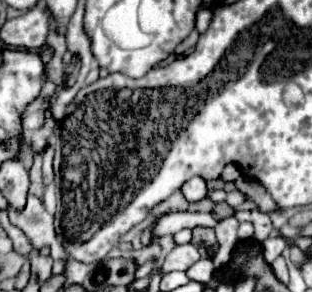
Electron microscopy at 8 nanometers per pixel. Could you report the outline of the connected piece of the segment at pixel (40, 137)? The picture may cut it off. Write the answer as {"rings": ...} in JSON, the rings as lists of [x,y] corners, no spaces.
{"rings":[[[47,111],[47,123],[45,127],[41,127],[37,133],[35,133],[35,139],[33,139],[33,151],[41,153],[43,147],[49,143],[49,137],[51,137],[51,127],[55,125],[55,119],[51,117],[51,113]]]}

